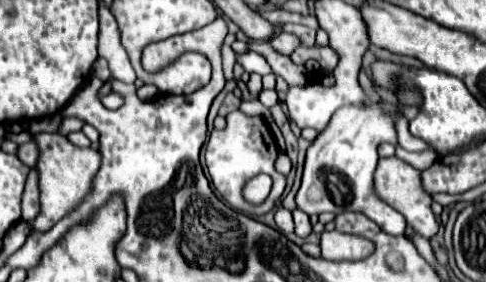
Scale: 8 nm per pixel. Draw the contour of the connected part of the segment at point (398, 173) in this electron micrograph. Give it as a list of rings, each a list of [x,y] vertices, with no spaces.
[[[387,157],[387,159],[379,159],[375,170],[375,185],[377,185],[377,195],[387,204],[397,209],[399,213],[403,213],[403,217],[407,219],[407,223],[421,233],[423,237],[431,239],[437,229],[439,223],[431,211],[431,197],[429,193],[423,191],[421,184],[421,171],[417,171],[415,167],[411,167],[409,163],[405,163],[399,157]]]

